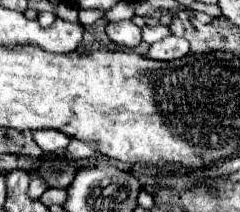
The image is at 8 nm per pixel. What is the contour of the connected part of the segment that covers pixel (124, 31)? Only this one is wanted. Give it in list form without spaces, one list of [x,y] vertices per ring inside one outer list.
[[[120,21],[120,23],[108,23],[106,25],[108,37],[120,45],[120,47],[138,47],[142,43],[142,29],[136,27],[132,21]]]

